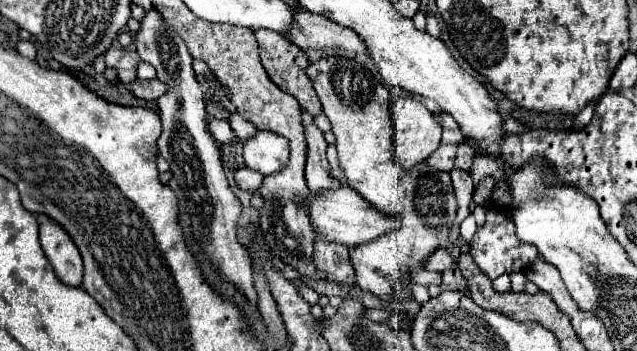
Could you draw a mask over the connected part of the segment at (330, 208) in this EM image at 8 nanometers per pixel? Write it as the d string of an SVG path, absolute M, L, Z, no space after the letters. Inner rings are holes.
M340 187L336 191L328 191L322 197L308 195L306 199L308 211L310 211L310 223L316 227L320 235L326 237L326 241L344 243L348 247L356 247L368 241L374 241L374 237L382 237L384 233L390 233L392 229L398 229L398 219L382 215L378 209L368 205L352 187Z

